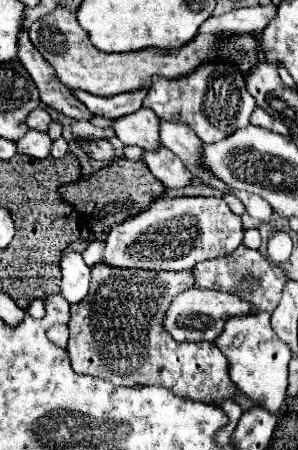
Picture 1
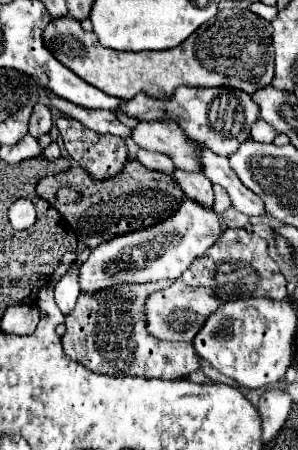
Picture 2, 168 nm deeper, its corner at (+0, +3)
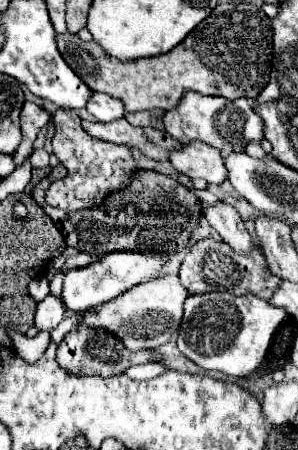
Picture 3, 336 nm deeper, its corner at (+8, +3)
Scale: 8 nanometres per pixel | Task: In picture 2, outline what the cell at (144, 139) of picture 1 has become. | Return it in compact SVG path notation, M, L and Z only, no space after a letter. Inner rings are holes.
M152 120L140 122L132 132L134 142L152 152L162 152L172 158L176 168L186 172L202 172L198 152L206 146L184 134L174 120Z

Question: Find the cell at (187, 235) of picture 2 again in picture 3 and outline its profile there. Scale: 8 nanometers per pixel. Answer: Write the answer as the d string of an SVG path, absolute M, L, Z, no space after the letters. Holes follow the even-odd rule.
M118 250L100 256L100 260L66 272L64 288L62 288L62 302L72 312L90 310L92 306L102 306L110 302L110 298L118 298L124 290L132 286L144 284L144 280L152 280L162 276L162 268L170 262L168 252L142 252L142 250Z

